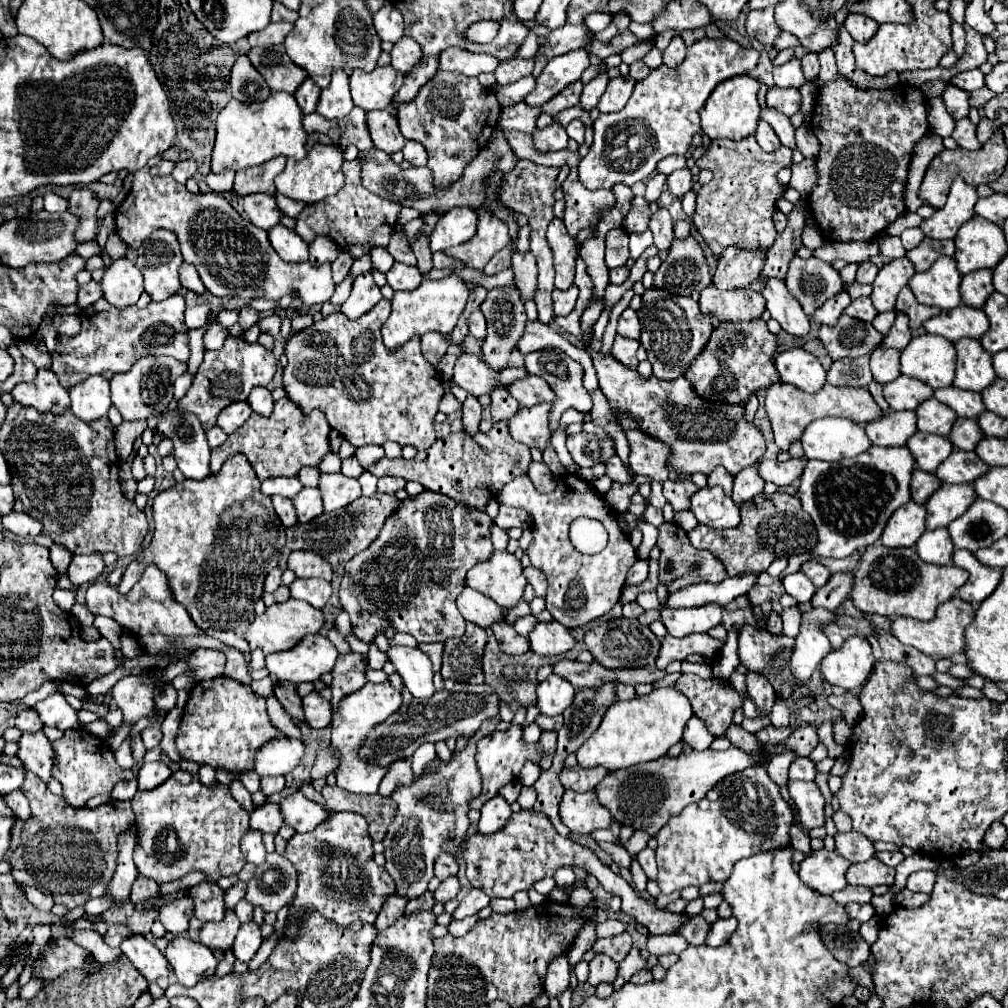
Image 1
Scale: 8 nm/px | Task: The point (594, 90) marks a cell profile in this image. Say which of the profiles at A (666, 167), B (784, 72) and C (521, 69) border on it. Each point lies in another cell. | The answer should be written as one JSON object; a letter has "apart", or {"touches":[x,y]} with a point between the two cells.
{"A":"apart","B":"apart","C":"apart"}

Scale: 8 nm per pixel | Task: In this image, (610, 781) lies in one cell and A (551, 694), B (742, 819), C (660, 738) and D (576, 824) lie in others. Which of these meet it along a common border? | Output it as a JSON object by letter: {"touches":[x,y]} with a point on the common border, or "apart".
{"A":"apart","B":{"touches":[704,795]},"C":{"touches":[637,764]},"D":{"touches":[603,805]}}

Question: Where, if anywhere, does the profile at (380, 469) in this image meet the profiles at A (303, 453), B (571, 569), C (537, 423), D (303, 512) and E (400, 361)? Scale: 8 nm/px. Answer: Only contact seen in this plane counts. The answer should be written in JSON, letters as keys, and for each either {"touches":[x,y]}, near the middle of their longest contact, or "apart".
{"A":"apart","B":{"touches":[508,483]},"C":{"touches":[513,437]},"D":"apart","E":{"touches":[430,445]}}

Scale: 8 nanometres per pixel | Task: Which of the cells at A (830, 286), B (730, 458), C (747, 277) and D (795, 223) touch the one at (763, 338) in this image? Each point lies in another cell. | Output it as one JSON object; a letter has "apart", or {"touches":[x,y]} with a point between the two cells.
{"A":"apart","B":{"touches":[708,399]},"C":"apart","D":"apart"}

